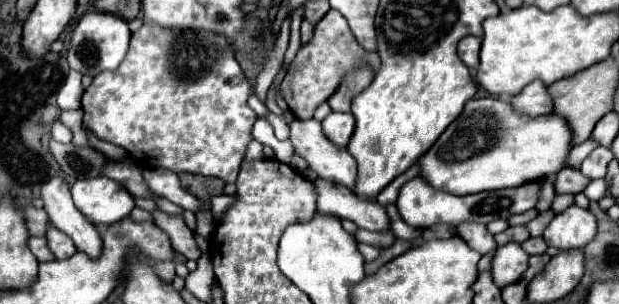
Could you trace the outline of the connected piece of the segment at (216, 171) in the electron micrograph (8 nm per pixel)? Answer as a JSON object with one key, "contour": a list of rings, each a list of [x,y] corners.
{"contour":[[[144,23],[136,33],[132,33],[128,55],[120,63],[120,67],[116,71],[102,71],[100,75],[96,75],[92,79],[92,85],[82,95],[82,111],[84,111],[84,125],[88,129],[92,129],[100,139],[124,147],[144,167],[164,167],[164,169],[174,171],[174,173],[186,171],[186,173],[198,173],[198,175],[212,175],[212,177],[224,179],[226,183],[234,183],[238,177],[240,163],[246,155],[250,141],[252,141],[252,125],[258,119],[256,113],[248,107],[250,95],[252,95],[252,87],[246,81],[232,49],[228,47],[228,43],[224,41],[222,35],[218,37],[216,33],[210,33],[210,31],[168,31],[168,29],[150,27],[150,23]]]}

